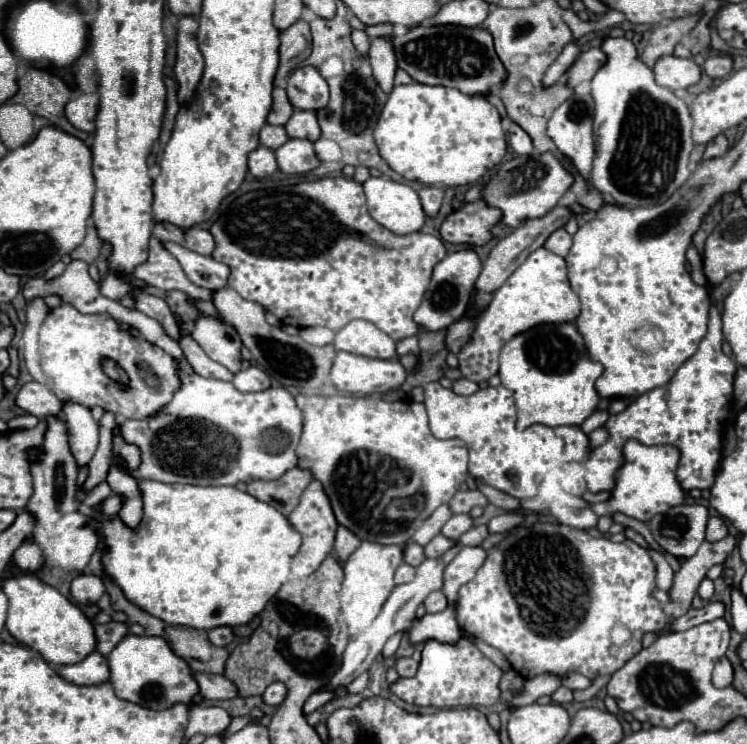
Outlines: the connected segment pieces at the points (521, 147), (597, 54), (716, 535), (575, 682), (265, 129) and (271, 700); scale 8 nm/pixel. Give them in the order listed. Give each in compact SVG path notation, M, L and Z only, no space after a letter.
M512 124L510 126L510 146L512 146L512 150L516 152L516 154L532 154L534 152L534 146L532 146L532 140L530 140L530 136L518 126L518 124Z
M590 48L586 52L582 52L576 62L568 68L568 88L578 86L584 80L592 80L594 72L606 62L606 54L600 48Z
M714 516L708 520L708 528L706 528L706 540L708 542L718 542L728 534L728 526L720 516Z
M568 674L568 676L562 680L562 684L564 684L566 688L570 688L570 690L582 690L582 688L586 688L586 686L590 684L590 680L588 680L586 676L582 676L582 674Z
M264 124L264 126L262 126L262 130L260 130L260 144L262 144L262 146L266 146L266 148L270 148L270 150L280 148L286 140L288 140L288 136L286 136L284 126Z
M272 682L268 688L266 688L266 692L262 694L262 698L264 698L264 702L266 704L272 704L272 706L280 706L282 704L282 700L286 698L286 686L282 684L282 682Z

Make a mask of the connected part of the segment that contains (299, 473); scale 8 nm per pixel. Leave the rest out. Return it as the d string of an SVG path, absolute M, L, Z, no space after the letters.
M296 466L282 474L278 480L252 480L248 484L248 492L254 498L278 508L284 516L290 516L290 512L298 506L298 500L310 482L312 472Z

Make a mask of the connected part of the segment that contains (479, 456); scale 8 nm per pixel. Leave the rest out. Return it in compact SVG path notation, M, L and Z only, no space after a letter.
M430 382L424 386L424 396L432 434L436 438L464 440L470 452L470 474L518 500L534 498L538 494L538 470L546 470L554 462L586 462L592 454L590 438L578 426L550 428L532 424L518 430L518 410L516 405L514 407L512 394L504 386L488 386L476 394L460 396L448 388L442 388L438 382Z

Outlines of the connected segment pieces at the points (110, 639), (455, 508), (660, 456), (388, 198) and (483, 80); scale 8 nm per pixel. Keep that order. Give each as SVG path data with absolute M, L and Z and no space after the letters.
M126 622L98 624L98 626L96 626L96 638L98 638L96 650L102 652L104 656L108 656L108 654L112 652L114 644L118 644L126 634L128 634L128 624L126 624Z
M458 490L448 506L454 514L462 514L462 512L470 512L474 506L486 506L486 504L488 500L478 490Z
M628 440L622 448L622 456L624 456L624 464L616 472L610 498L600 504L592 504L592 510L598 516L614 516L616 512L622 512L640 522L650 522L656 514L668 512L672 506L686 502L686 492L682 484L678 484L676 480L676 468L680 460L678 448L670 444L646 446L646 444L638 444L638 440Z
M368 178L364 184L370 216L394 234L418 232L424 226L426 214L420 196L406 184L390 178Z
M414 26L402 36L390 36L398 68L406 70L412 80L430 86L456 88L470 96L488 96L492 86L502 86L508 78L508 72L494 50L494 38L486 28L462 28L462 26Z

